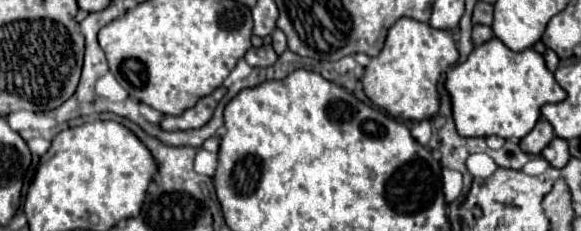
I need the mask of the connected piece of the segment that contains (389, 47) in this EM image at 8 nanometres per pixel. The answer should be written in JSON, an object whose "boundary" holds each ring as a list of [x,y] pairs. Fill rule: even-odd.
{"boundary":[[[400,18],[388,32],[386,44],[366,66],[362,84],[366,96],[398,120],[430,120],[440,108],[438,80],[444,60],[458,60],[458,50],[448,30],[436,30],[414,18]]]}

